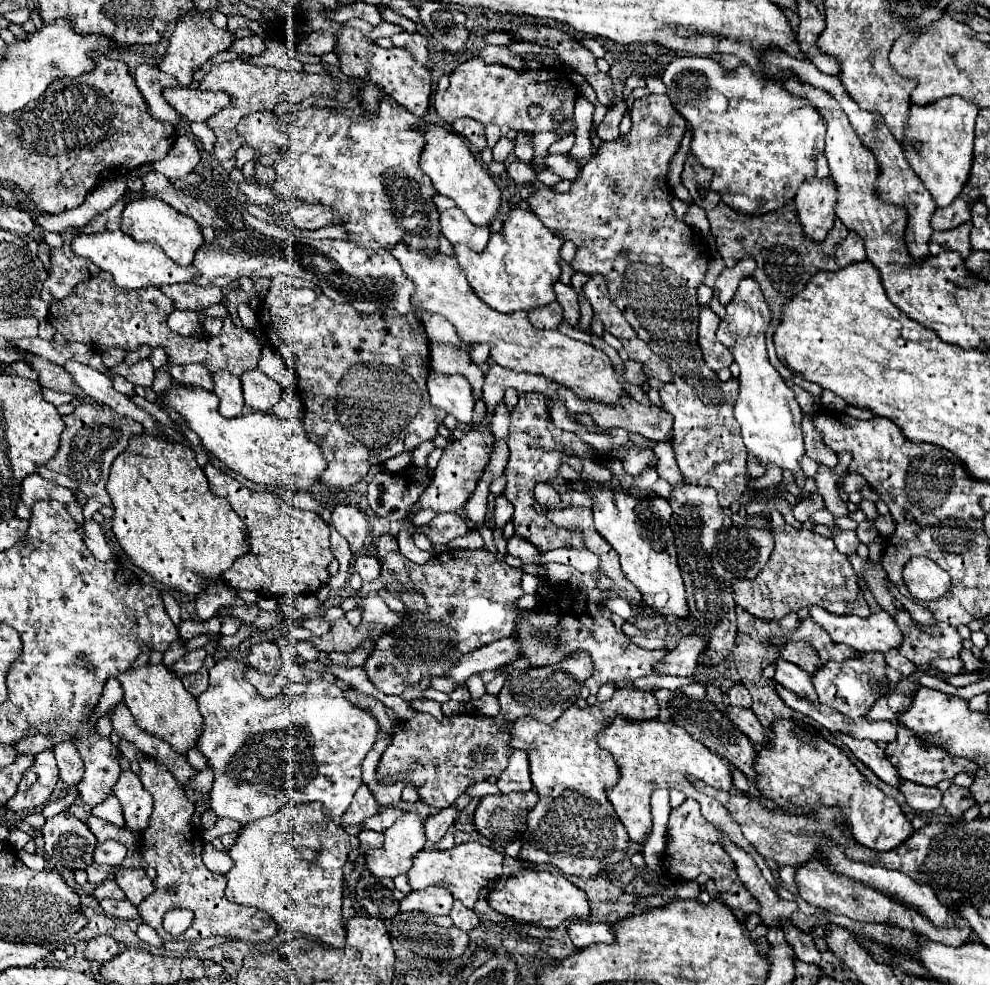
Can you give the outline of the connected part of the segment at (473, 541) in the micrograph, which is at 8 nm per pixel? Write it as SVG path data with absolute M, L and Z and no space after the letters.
M470 529L468 535L464 537L456 537L448 543L448 549L476 549L476 547L484 547L484 541L480 537L480 533L476 529Z

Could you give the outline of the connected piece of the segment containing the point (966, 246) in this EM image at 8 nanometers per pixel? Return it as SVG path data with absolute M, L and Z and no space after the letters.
M970 221L966 225L960 225L952 231L934 231L930 237L930 253L938 255L942 251L958 251L962 257L972 253L970 245Z

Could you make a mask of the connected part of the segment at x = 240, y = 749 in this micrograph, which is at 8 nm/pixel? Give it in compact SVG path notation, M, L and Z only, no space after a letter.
M222 659L218 661L212 669L210 669L210 685L208 689L196 697L198 701L198 709L204 717L204 731L198 739L198 751L202 751L208 759L208 765L214 769L214 787L212 787L212 809L216 811L218 817L230 817L234 821L238 821L240 825L246 825L246 823L252 823L256 819L262 819L262 817L268 817L272 813L276 813L282 805L288 805L288 803L312 803L312 801L320 801L322 803L322 811L326 817L330 819L338 819L348 807L350 807L350 801L356 793L356 789L362 785L362 761L366 757L366 753L372 749L374 745L374 739L376 739L376 733L378 733L378 723L372 715L368 715L366 711L358 709L356 705L352 705L342 689L336 685L336 683L330 683L330 681L324 681L324 679L318 679L318 681L310 681L308 683L308 691L304 695L298 695L298 697L288 697L288 695L278 695L274 699L262 699L258 697L256 689L242 677L244 673L244 665L240 659Z

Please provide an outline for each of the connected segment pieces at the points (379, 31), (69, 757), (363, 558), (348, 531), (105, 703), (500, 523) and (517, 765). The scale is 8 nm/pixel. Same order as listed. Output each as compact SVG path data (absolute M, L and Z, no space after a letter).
M382 21L380 25L374 27L372 33L368 33L368 35L364 35L364 37L370 39L370 41L376 41L376 39L380 39L380 37L390 37L390 35L394 35L394 33L400 33L400 31L402 31L402 29L400 29L398 25L392 25L392 23Z
M62 743L62 745L56 745L54 747L54 757L56 757L56 763L58 763L58 777L64 785L72 787L72 785L78 785L80 779L82 779L82 759L78 757L78 751L74 749L74 745L70 743Z
M358 555L354 569L362 577L362 581L374 581L380 577L380 561L372 555Z
M336 505L332 509L332 525L348 541L352 553L358 553L364 547L368 521L360 509L352 505Z
M110 679L106 681L104 693L102 693L102 701L98 703L98 713L94 713L94 719L100 719L110 707L118 705L122 701L122 687L118 679Z
M496 495L496 505L494 505L494 523L496 527L504 527L506 521L512 517L514 507L504 495Z
M514 751L510 757L508 767L498 775L496 785L502 793L514 793L514 791L530 791L530 771L528 771L528 753L526 751Z

